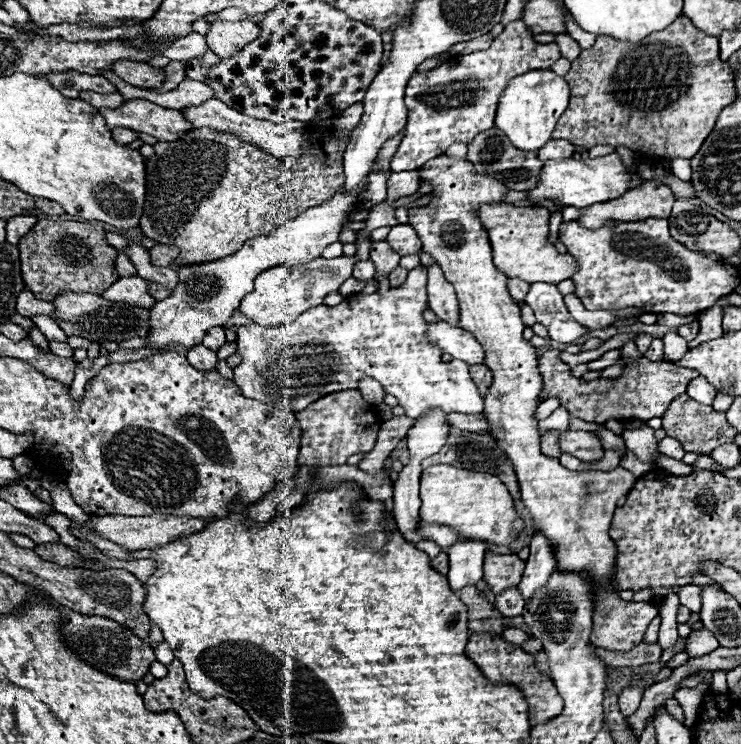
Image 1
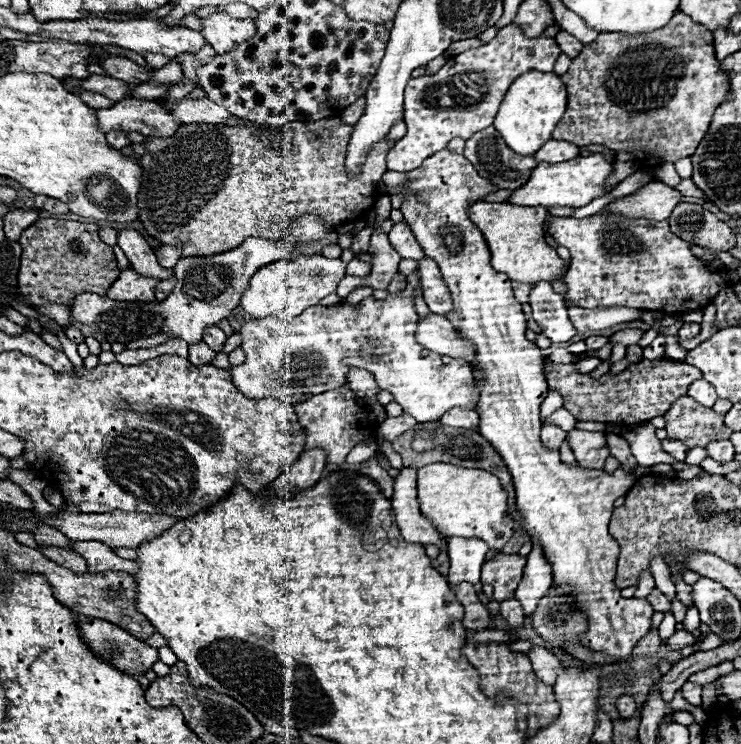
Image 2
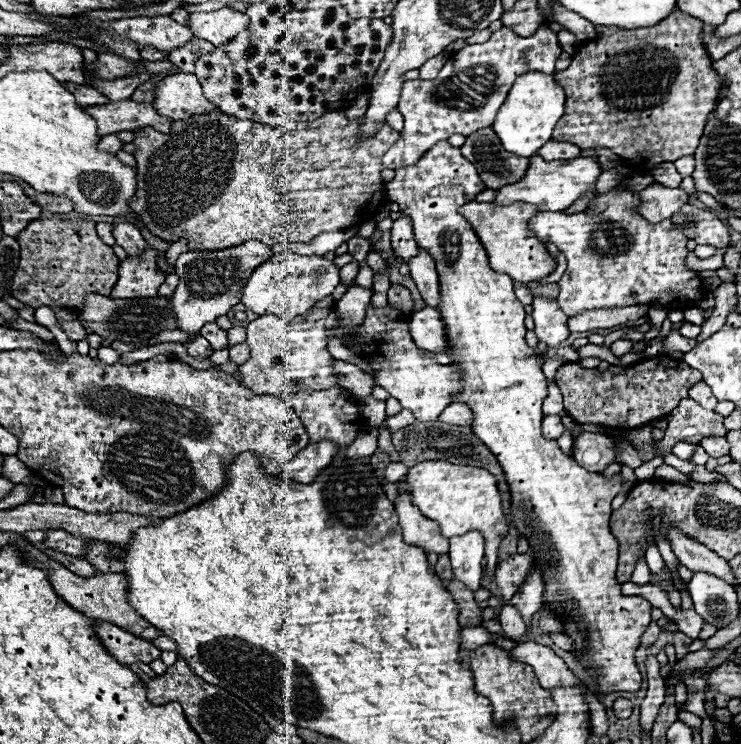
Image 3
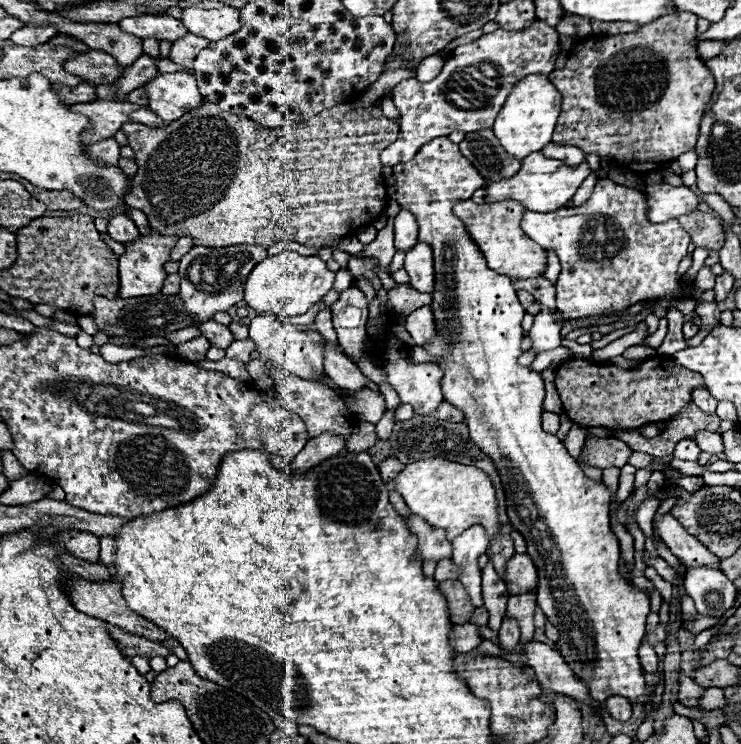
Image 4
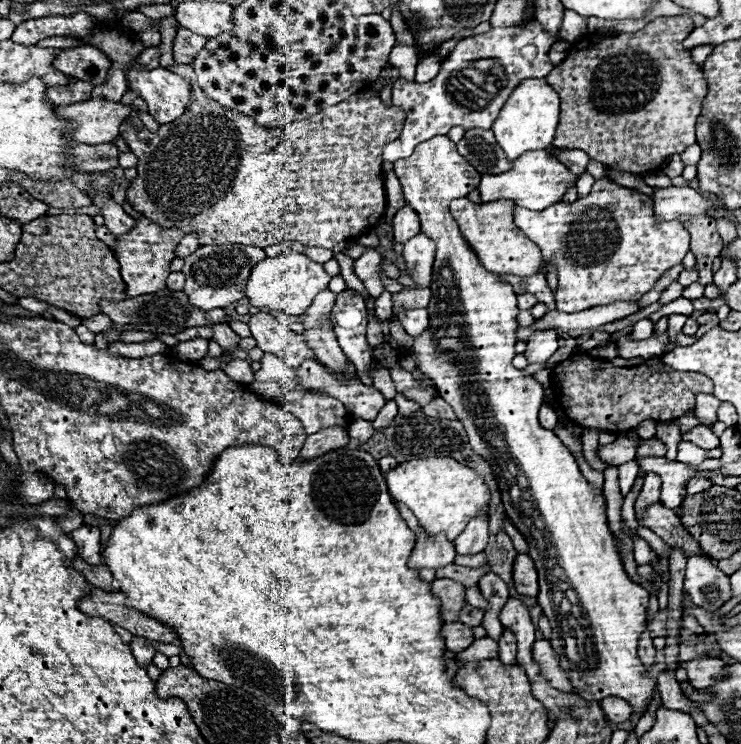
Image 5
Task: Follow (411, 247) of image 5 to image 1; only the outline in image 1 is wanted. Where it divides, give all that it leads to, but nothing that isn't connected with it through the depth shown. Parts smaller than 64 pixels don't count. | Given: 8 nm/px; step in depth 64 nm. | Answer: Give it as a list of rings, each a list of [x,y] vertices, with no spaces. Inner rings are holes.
[[[438,264],[426,266],[428,270],[428,282],[426,282],[426,292],[428,292],[428,308],[440,318],[446,320],[452,326],[458,326],[458,302],[456,302],[456,292],[452,284],[446,282],[442,270]]]

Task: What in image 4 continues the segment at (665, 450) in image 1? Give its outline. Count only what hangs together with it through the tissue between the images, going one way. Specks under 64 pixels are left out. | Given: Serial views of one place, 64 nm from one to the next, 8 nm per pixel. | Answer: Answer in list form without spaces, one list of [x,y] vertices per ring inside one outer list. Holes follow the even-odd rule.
[[[680,440],[674,448],[674,458],[678,460],[686,460],[686,462],[698,462],[700,458],[700,448],[696,446],[694,440]]]

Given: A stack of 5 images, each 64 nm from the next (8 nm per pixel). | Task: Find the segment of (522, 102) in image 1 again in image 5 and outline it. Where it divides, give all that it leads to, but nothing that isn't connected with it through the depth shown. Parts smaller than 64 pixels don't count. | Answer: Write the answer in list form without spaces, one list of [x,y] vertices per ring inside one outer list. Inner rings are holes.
[[[524,80],[514,88],[512,96],[506,100],[500,110],[496,122],[492,124],[492,132],[496,134],[496,142],[504,150],[508,160],[516,160],[532,150],[546,150],[554,140],[554,130],[558,124],[558,94],[552,90],[546,80]]]

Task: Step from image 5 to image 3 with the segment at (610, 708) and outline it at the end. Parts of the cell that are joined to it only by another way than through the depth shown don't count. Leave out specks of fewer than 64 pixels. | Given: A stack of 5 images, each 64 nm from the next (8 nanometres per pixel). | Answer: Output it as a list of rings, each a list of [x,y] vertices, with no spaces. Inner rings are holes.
[[[618,698],[612,704],[612,710],[614,710],[614,714],[618,716],[618,718],[630,718],[632,714],[632,703],[627,698]]]

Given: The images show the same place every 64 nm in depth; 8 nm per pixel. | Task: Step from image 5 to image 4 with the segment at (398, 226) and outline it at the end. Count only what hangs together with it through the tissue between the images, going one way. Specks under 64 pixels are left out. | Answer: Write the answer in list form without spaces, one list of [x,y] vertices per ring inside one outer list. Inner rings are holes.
[[[400,210],[398,216],[394,218],[394,244],[398,250],[404,250],[408,252],[416,240],[418,240],[418,222],[416,222],[416,216],[408,210]]]

